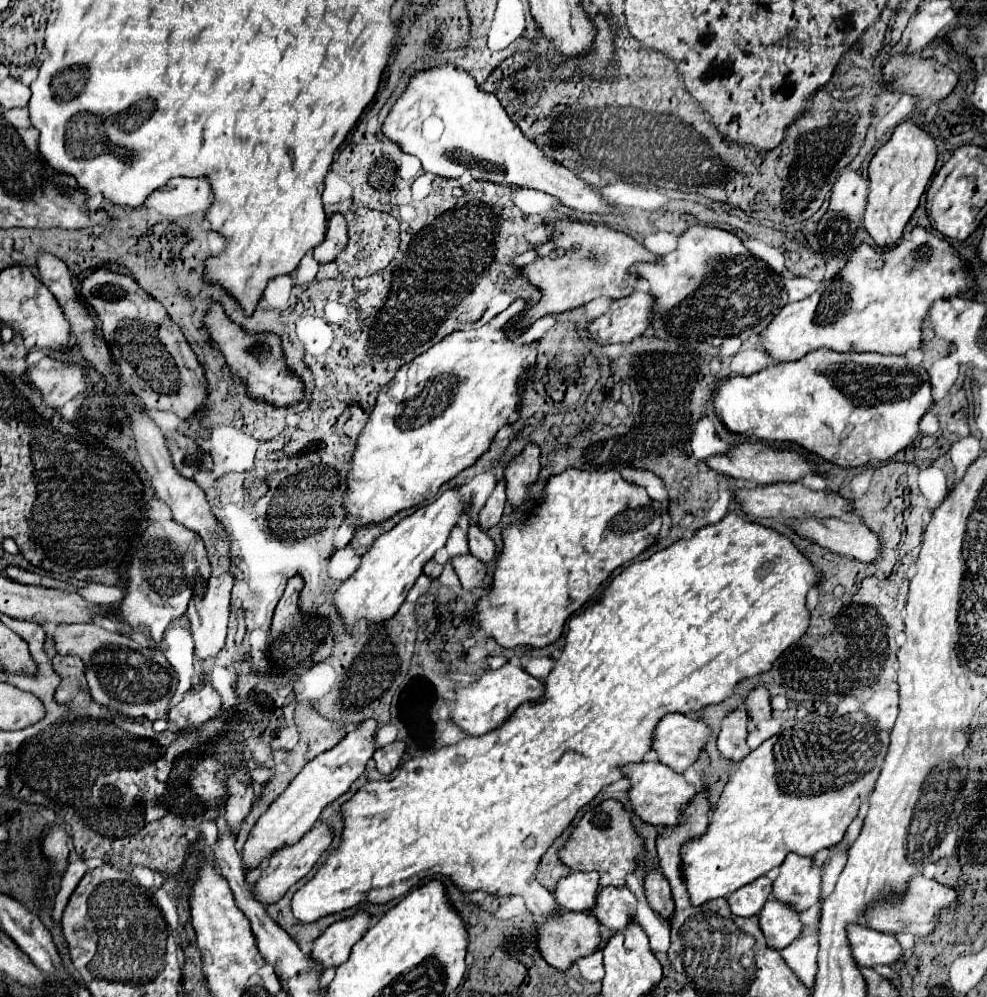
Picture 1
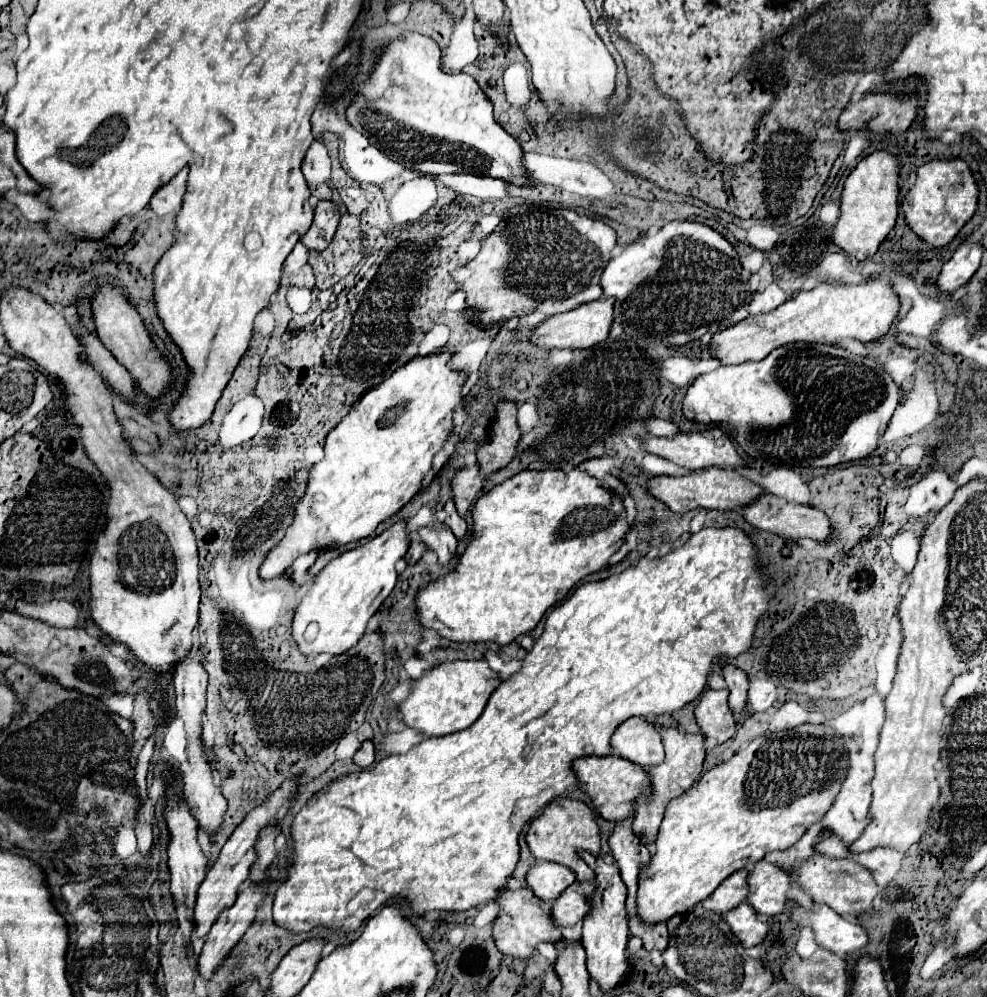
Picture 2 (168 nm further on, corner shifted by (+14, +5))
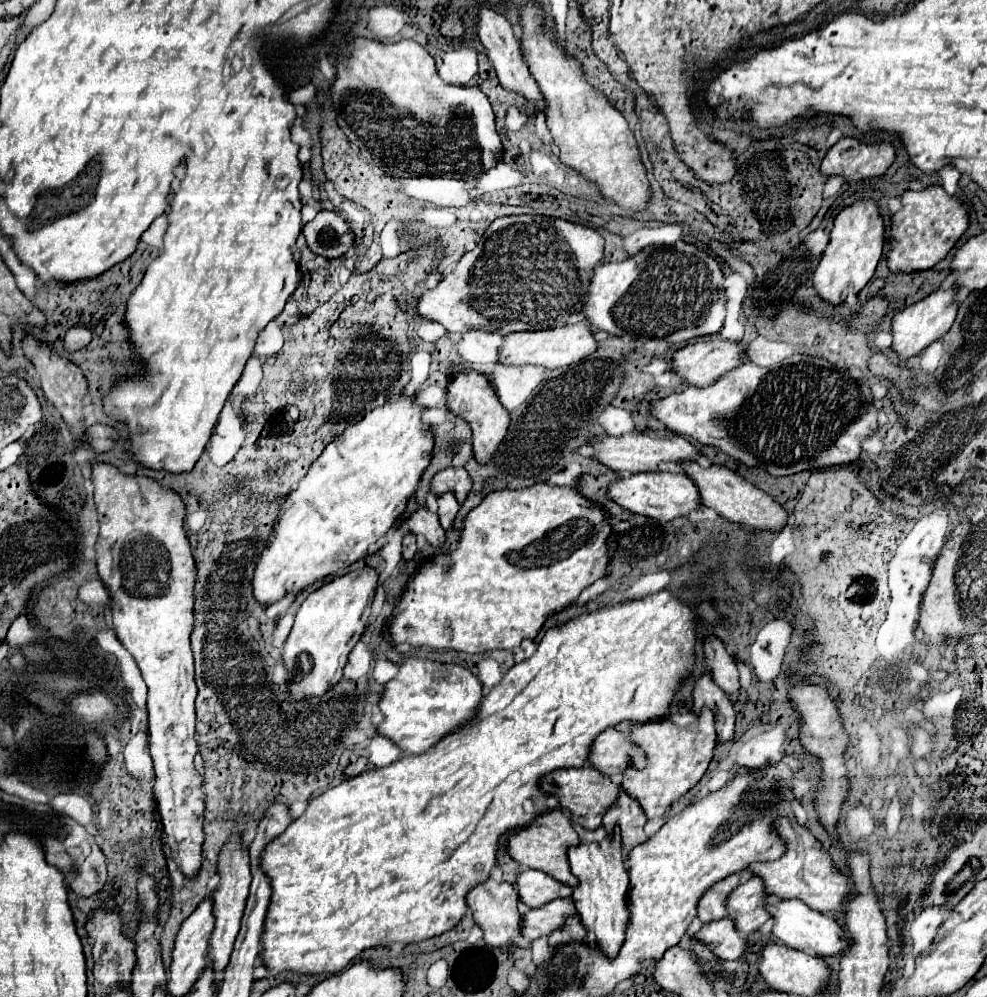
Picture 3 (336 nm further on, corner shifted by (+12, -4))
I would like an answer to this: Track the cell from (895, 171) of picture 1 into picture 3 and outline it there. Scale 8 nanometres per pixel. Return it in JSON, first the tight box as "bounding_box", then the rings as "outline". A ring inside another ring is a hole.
{"bounding_box":[814,199,884,305],"outline":[[[858,199],[844,207],[834,221],[830,243],[814,271],[814,287],[818,295],[832,305],[844,303],[848,293],[858,293],[874,275],[884,247],[884,219],[880,205],[874,199]]]}

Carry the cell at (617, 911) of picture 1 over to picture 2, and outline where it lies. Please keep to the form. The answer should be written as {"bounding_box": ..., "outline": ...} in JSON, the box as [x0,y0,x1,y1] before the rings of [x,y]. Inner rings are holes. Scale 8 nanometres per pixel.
{"bounding_box":[552,882,594,926],"outline":[[[574,882],[552,902],[552,920],[556,926],[574,926],[584,920],[590,910],[590,892],[594,892],[592,882]]]}

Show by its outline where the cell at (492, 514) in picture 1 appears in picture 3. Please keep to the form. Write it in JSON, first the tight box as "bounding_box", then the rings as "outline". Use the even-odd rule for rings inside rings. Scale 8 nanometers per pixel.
{"bounding_box":[432,467,472,505],"outline":[[[448,467],[448,469],[440,471],[440,473],[436,473],[434,479],[432,479],[432,493],[436,497],[440,497],[440,495],[444,495],[444,491],[446,493],[448,491],[454,493],[456,499],[458,499],[458,503],[462,505],[466,501],[468,493],[472,491],[472,479],[468,477],[466,469]]]}

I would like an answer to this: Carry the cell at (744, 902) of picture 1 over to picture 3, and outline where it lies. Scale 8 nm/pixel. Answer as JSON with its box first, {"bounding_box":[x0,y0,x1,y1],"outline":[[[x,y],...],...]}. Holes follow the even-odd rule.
{"bounding_box":[698,873,740,923],"outline":[[[734,873],[712,885],[698,903],[698,919],[702,923],[708,923],[720,917],[728,917],[728,909],[724,909],[724,901],[728,901],[728,893],[732,893],[732,889],[736,889],[738,883],[740,883],[740,873]]]}

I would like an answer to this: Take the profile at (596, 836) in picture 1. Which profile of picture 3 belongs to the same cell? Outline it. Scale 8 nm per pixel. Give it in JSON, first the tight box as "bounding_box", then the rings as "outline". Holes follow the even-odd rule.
{"bounding_box":[508,809,580,887],"outline":[[[562,809],[542,813],[530,825],[526,825],[520,831],[516,831],[508,839],[508,851],[520,865],[544,871],[550,877],[554,877],[556,881],[562,881],[562,883],[566,883],[570,887],[576,887],[576,879],[574,879],[574,875],[570,871],[570,865],[568,865],[568,849],[572,845],[580,845],[580,837],[572,827],[570,817],[564,815]]]}

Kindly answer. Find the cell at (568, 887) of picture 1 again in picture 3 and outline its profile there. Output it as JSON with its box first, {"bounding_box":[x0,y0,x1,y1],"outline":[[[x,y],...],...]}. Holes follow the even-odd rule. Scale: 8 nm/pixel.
{"bounding_box":[516,869,572,909],"outline":[[[536,869],[522,871],[516,879],[516,885],[518,885],[518,895],[520,895],[522,903],[532,909],[538,905],[546,905],[548,901],[572,895],[572,887],[568,887],[560,881],[556,883],[556,881],[552,881],[552,877],[548,877],[542,871],[536,871]]]}

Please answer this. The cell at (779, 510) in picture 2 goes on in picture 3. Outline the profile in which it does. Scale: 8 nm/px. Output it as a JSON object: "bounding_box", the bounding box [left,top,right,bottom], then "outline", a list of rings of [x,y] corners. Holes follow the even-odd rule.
{"bounding_box":[682,461,788,531],"outline":[[[684,461],[682,467],[698,485],[702,503],[706,507],[712,507],[714,511],[718,511],[724,519],[740,521],[740,523],[744,523],[752,529],[760,529],[760,531],[782,531],[788,525],[786,509],[780,503],[776,503],[770,495],[766,495],[764,491],[760,491],[758,487],[754,487],[752,483],[742,479],[738,473],[734,473],[726,467],[720,467],[720,465],[712,465],[708,469],[704,469],[696,461]]]}

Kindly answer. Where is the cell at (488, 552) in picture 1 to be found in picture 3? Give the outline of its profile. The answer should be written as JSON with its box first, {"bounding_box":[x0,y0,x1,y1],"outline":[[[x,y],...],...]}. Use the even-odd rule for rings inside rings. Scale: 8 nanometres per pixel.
{"bounding_box":[438,493,460,531],"outline":[[[444,493],[442,497],[438,497],[438,517],[446,531],[454,527],[454,519],[458,511],[460,511],[460,505],[452,493]]]}

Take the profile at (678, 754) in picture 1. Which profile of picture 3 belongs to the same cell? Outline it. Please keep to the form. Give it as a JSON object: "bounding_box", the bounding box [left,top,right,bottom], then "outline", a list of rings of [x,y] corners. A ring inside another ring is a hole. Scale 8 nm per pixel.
{"bounding_box":[588,727,648,777],"outline":[[[612,727],[596,737],[590,755],[592,757],[588,757],[588,761],[608,777],[614,777],[618,773],[622,775],[628,767],[642,769],[644,763],[648,763],[646,753],[642,753],[634,741]]]}

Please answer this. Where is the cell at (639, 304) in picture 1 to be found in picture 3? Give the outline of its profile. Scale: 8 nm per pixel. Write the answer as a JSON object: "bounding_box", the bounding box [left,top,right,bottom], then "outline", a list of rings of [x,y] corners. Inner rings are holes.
{"bounding_box":[498,321,598,369],"outline":[[[580,321],[566,327],[556,329],[542,329],[542,331],[524,331],[524,333],[510,333],[506,335],[504,345],[500,347],[498,359],[504,365],[544,365],[548,369],[558,369],[572,365],[598,349],[598,341],[588,325],[588,321]]]}

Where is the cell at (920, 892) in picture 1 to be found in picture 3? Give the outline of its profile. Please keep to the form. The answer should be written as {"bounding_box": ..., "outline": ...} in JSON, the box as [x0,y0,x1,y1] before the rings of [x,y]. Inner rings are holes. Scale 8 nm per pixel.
{"bounding_box":[748,817,852,913],"outline":[[[780,817],[776,821],[776,829],[788,843],[786,853],[778,861],[752,863],[748,867],[750,871],[754,871],[758,877],[764,879],[766,891],[770,895],[776,895],[778,899],[800,899],[810,909],[816,909],[816,911],[834,913],[834,911],[842,909],[842,905],[846,905],[846,901],[852,893],[852,885],[850,885],[846,873],[832,863],[832,857],[820,847],[820,843],[814,839],[814,835],[808,829],[804,829],[796,823],[796,819],[790,821],[786,817]]]}

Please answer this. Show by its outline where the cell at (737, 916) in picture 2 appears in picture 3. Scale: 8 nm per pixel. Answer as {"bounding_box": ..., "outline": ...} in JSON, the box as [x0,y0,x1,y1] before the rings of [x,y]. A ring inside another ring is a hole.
{"bounding_box":[696,917,748,961],"outline":[[[730,917],[706,923],[696,933],[696,939],[710,945],[710,949],[714,951],[716,957],[728,959],[728,961],[740,959],[748,949],[746,937],[740,937],[740,933],[736,933],[736,925],[732,925]]]}

